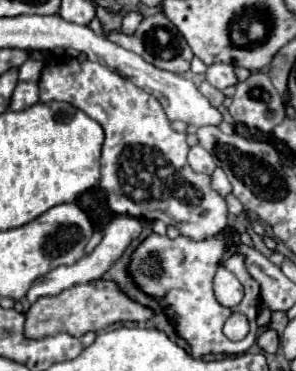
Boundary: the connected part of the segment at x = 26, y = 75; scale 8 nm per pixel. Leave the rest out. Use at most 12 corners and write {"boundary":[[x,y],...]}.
{"boundary":[[25,62],[19,68],[21,82],[37,82],[41,62]]}

